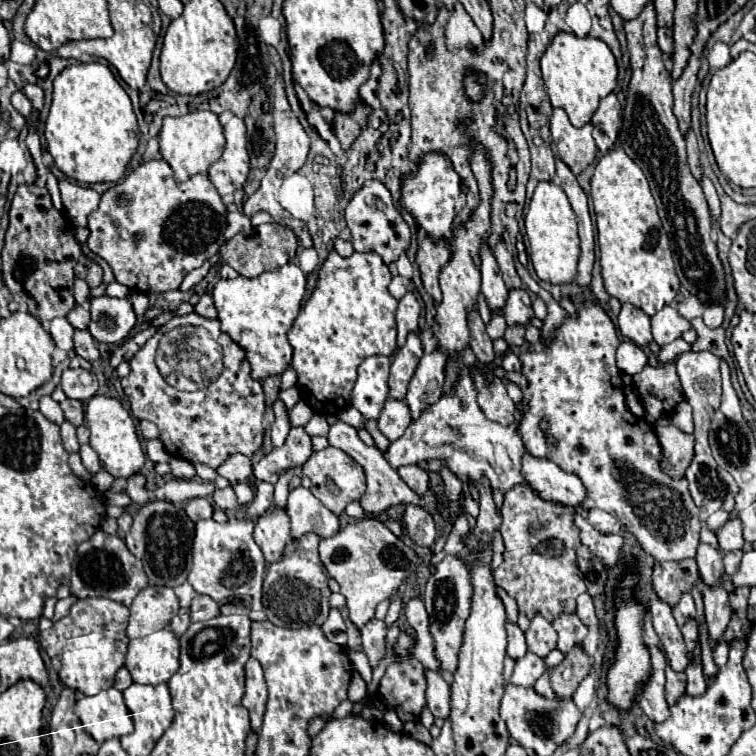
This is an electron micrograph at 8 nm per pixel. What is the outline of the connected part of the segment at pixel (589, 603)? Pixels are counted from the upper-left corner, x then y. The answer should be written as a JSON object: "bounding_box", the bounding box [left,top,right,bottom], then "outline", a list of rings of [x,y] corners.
{"bounding_box":[577,592,599,626],"outline":[[[585,592],[577,598],[577,616],[585,626],[595,626],[599,624],[597,616],[595,616],[595,608],[593,608],[593,600],[591,596]]]}

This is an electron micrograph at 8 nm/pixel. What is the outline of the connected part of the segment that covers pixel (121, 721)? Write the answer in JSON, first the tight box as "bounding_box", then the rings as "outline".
{"bounding_box":[75,688,133,744],"outline":[[[115,688],[103,690],[97,696],[81,698],[75,704],[75,714],[79,716],[85,732],[99,744],[133,732],[133,720],[123,702],[123,694]]]}

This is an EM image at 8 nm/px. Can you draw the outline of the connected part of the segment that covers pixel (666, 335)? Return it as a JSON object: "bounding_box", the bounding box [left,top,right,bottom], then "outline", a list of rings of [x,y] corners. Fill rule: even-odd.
{"bounding_box":[651,306,691,346],"outline":[[[665,306],[655,316],[651,316],[651,324],[653,324],[653,340],[659,346],[665,346],[681,338],[681,334],[691,328],[691,322],[685,320],[673,306]]]}

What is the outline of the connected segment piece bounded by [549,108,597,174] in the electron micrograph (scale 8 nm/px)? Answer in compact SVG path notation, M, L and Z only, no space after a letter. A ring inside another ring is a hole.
M563 108L553 110L549 126L551 126L551 138L555 144L555 152L559 152L561 160L575 174L585 170L597 154L597 146L595 146L595 140L591 136L593 126L585 124L583 128L575 128L569 122L567 112Z

